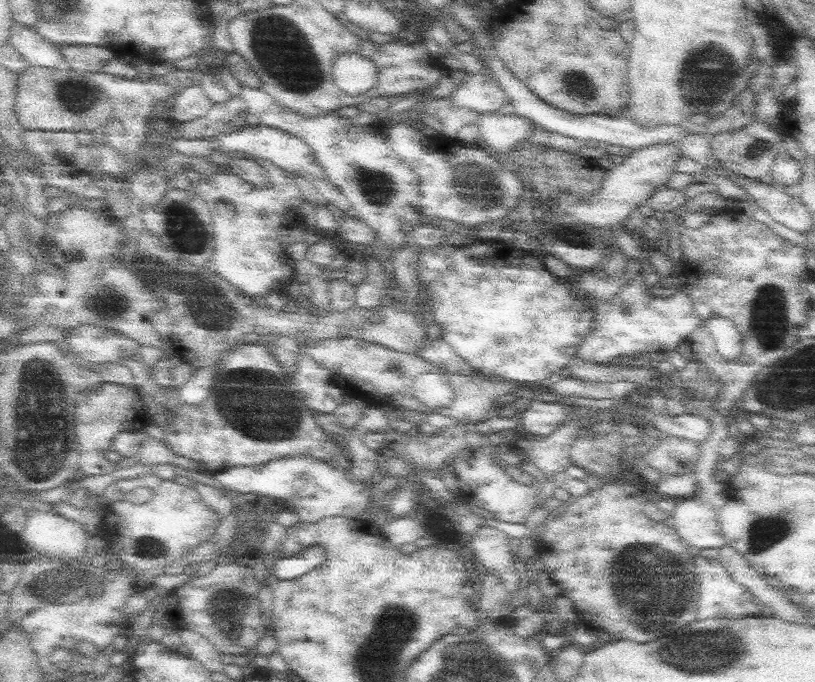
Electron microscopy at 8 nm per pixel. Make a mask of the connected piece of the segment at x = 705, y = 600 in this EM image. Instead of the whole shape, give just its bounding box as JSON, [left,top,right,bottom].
[696,557,763,619]

